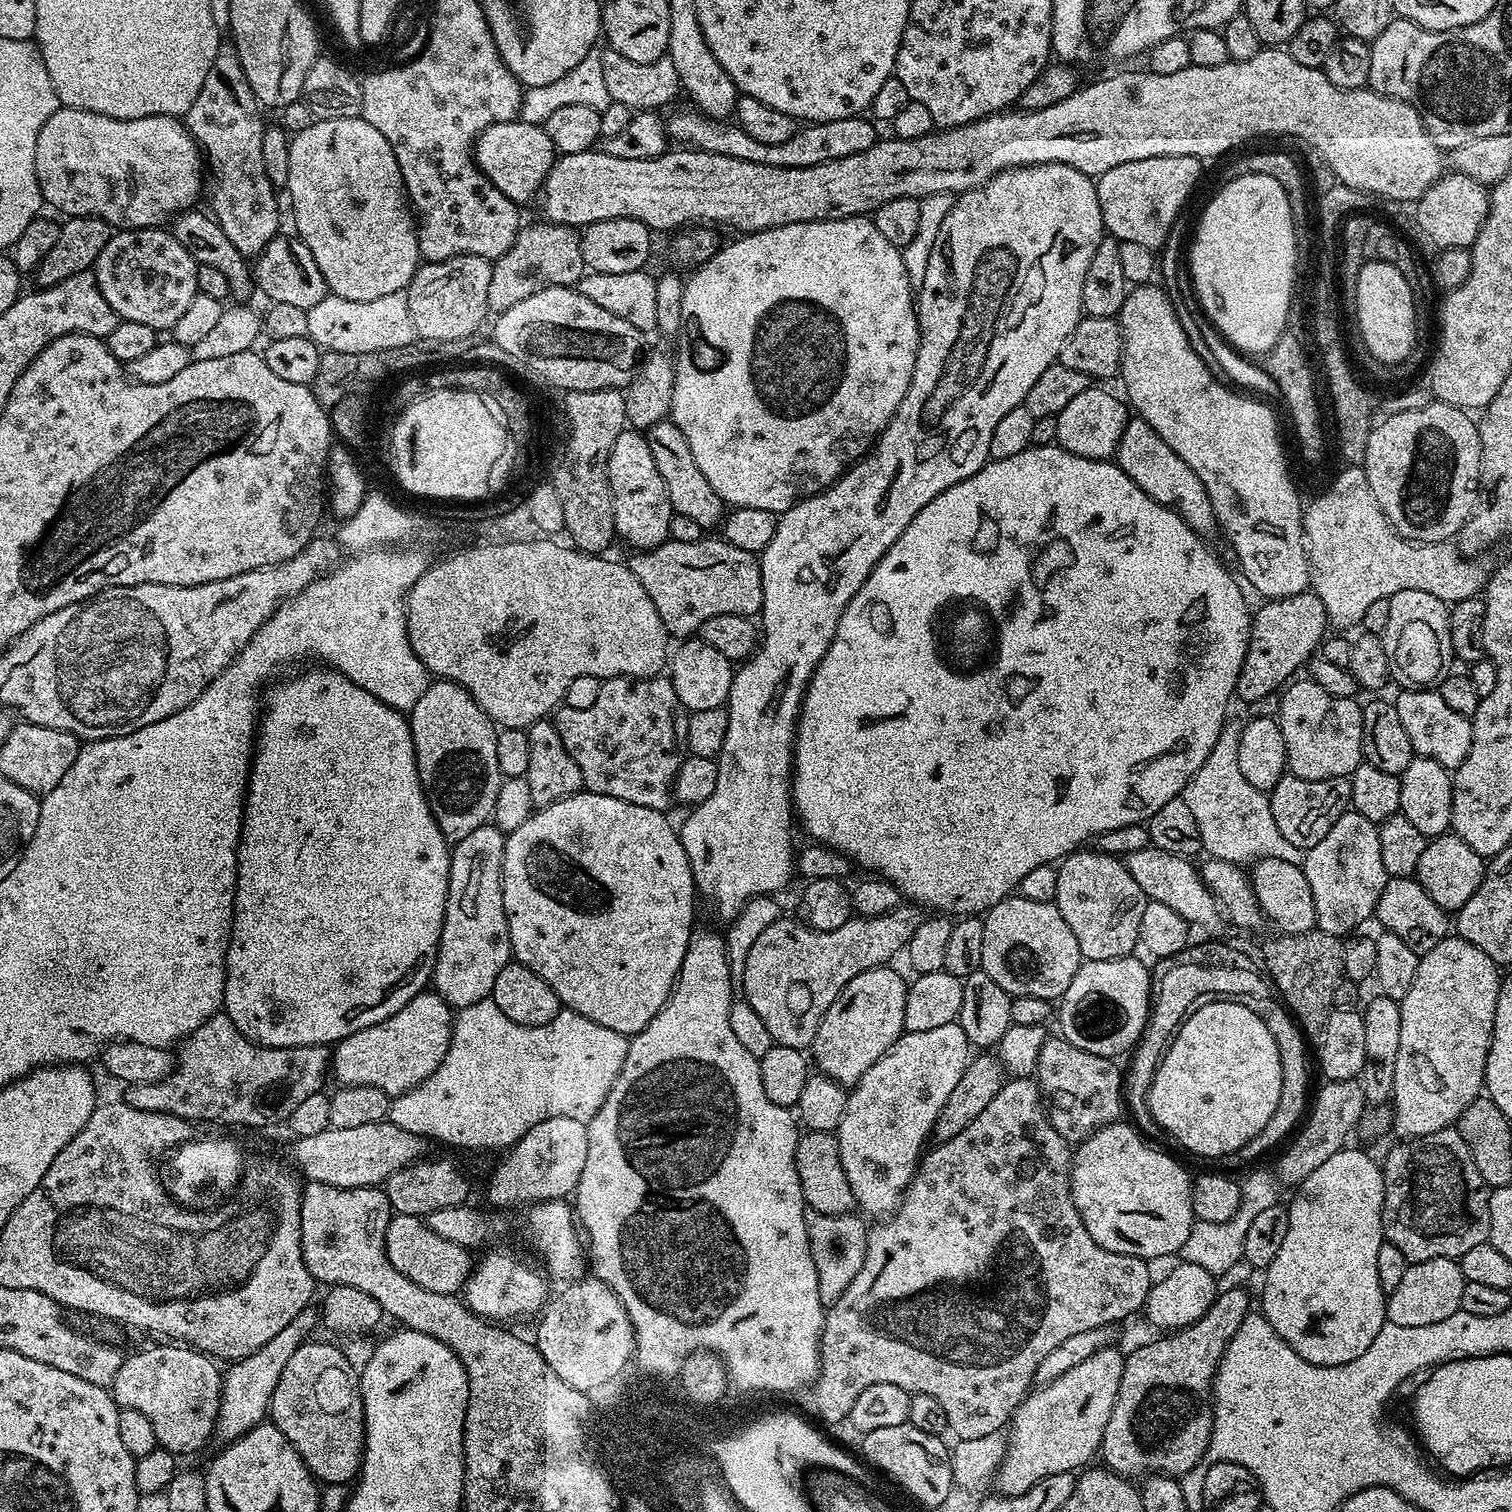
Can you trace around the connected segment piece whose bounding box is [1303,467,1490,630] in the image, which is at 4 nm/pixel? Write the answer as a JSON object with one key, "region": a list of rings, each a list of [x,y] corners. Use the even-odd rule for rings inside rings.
{"region":[[[1363,467],[1348,468],[1336,474],[1322,492],[1321,496],[1303,505],[1304,547],[1308,550],[1311,591],[1319,598],[1325,617],[1335,627],[1336,624],[1340,627],[1337,629],[1348,630],[1344,628],[1351,624],[1359,625],[1366,614],[1366,606],[1388,600],[1402,590],[1426,590],[1426,594],[1434,594],[1434,598],[1453,605],[1459,600],[1476,596],[1487,585],[1489,569],[1463,555],[1455,543],[1421,544],[1400,535],[1368,491],[1368,479]]]}

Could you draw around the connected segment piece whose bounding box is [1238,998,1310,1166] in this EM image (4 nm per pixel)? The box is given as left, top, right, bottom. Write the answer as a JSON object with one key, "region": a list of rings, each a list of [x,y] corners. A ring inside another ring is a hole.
{"region":[[[1274,998],[1269,1004],[1262,1004],[1262,1000],[1260,1000],[1260,1004],[1254,1004],[1254,1008],[1263,1020],[1267,1021],[1271,1033],[1275,1035],[1278,1049],[1283,1055],[1282,1094],[1278,1094],[1278,1106],[1274,1106],[1274,1114],[1270,1114],[1270,1122],[1266,1122],[1266,1126],[1262,1126],[1262,1130],[1258,1130],[1258,1134],[1254,1134],[1254,1138],[1250,1138],[1247,1146],[1240,1149],[1238,1153],[1239,1163],[1244,1166],[1248,1166],[1246,1164],[1250,1163],[1251,1160],[1266,1155],[1275,1144],[1281,1143],[1280,1145],[1283,1145],[1293,1135],[1297,1125],[1305,1119],[1310,1107],[1308,1048],[1304,1045],[1306,1037],[1300,1031],[1300,1025],[1296,1023],[1292,1013],[1279,999]]]}

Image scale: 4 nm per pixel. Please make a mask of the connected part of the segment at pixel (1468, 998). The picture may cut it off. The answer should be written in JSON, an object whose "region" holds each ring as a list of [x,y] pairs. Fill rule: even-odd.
{"region":[[[1450,934],[1445,940],[1438,942],[1438,946],[1434,946],[1434,950],[1420,956],[1418,970],[1414,974],[1414,982],[1410,986],[1410,990],[1406,990],[1406,994],[1398,1002],[1402,1014],[1402,1038],[1398,1038],[1398,1063],[1394,1066],[1394,1086],[1390,1101],[1390,1124],[1393,1129],[1396,1127],[1397,1137],[1413,1140],[1415,1136],[1425,1136],[1443,1128],[1453,1127],[1466,1110],[1466,1106],[1470,1106],[1470,1102],[1474,1102],[1481,1095],[1484,1088],[1484,1067],[1488,1057],[1488,1047],[1492,1044],[1492,1027],[1498,1006],[1501,979],[1501,969],[1489,956],[1482,954],[1482,950],[1478,950],[1478,946],[1466,942],[1455,934]]]}

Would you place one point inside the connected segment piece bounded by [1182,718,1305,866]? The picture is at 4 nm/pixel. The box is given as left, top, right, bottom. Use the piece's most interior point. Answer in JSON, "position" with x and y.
{"position":[1235,820]}

